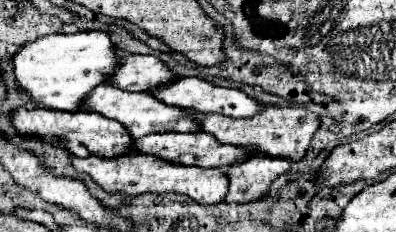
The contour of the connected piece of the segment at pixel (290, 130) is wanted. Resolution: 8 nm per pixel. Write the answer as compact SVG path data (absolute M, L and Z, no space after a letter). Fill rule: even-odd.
M288 106L288 108L264 108L260 114L252 118L228 118L224 114L200 114L194 112L190 118L200 126L202 132L212 134L222 144L232 144L240 148L252 148L252 152L262 152L274 158L288 158L298 162L304 158L304 152L310 146L314 132L320 128L320 120L304 106Z

